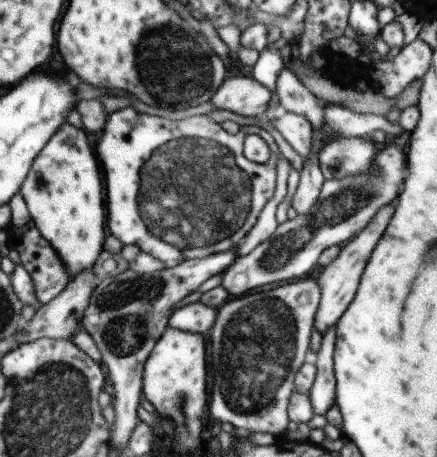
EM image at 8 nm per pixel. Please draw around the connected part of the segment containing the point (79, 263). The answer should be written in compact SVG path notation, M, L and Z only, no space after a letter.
M62 124L64 130L48 142L48 150L36 158L28 182L23 182L20 193L28 206L40 234L47 239L56 254L63 259L68 276L74 278L90 270L99 260L104 242L104 202L98 160L90 146L88 134L72 124Z

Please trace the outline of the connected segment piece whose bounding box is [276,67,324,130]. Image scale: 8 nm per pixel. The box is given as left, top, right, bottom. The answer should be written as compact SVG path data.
M286 67L280 70L276 84L280 111L302 114L311 122L314 130L324 124L324 103L316 98L301 80Z

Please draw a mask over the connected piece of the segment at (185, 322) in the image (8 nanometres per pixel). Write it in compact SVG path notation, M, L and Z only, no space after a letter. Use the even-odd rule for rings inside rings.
M198 301L174 311L168 319L167 328L194 334L209 334L217 316L218 310Z

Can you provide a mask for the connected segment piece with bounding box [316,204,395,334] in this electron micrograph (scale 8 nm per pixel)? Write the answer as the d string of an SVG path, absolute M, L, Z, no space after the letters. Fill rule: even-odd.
M391 204L382 206L376 213L376 216L370 220L370 224L358 233L353 239L345 243L336 257L336 260L325 266L318 278L320 290L322 291L322 300L320 301L319 313L316 314L316 328L320 334L330 330L332 326L340 320L340 317L350 308L352 301L355 300L359 285L362 284L363 274L366 272L368 261L371 260L371 254L378 247L383 234L390 224L390 218L394 216L395 208Z

